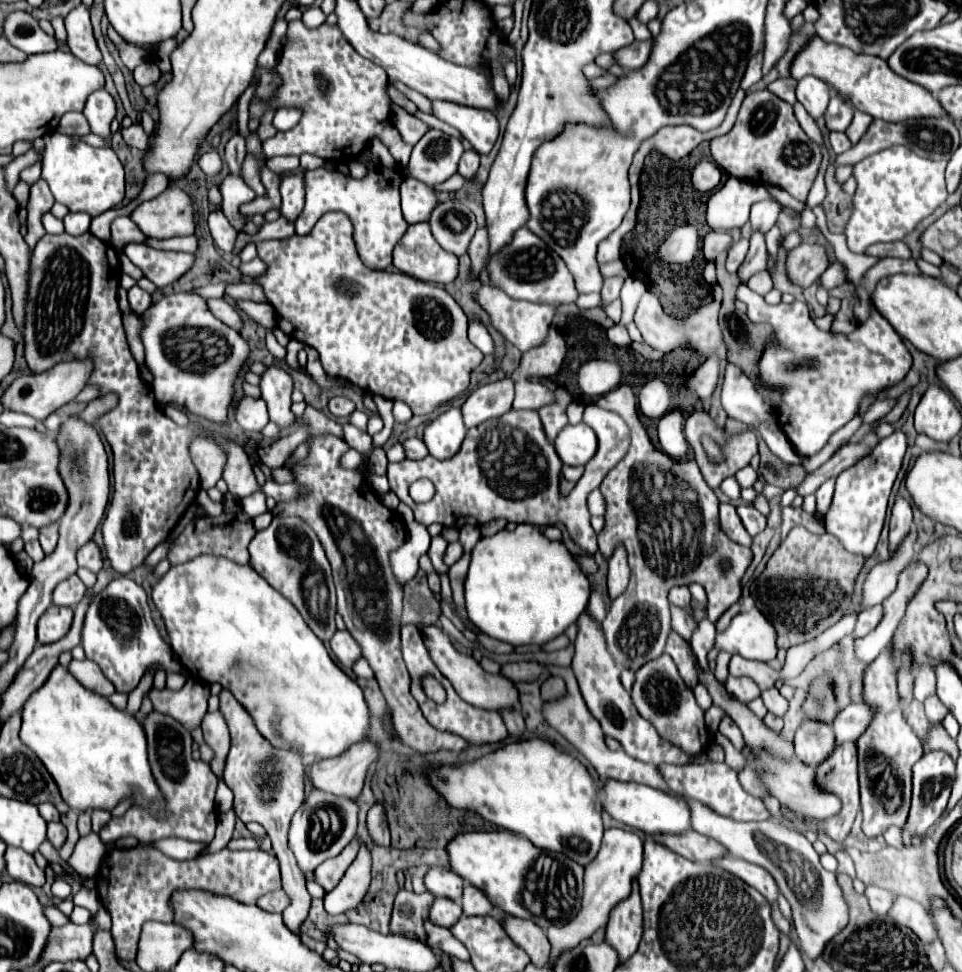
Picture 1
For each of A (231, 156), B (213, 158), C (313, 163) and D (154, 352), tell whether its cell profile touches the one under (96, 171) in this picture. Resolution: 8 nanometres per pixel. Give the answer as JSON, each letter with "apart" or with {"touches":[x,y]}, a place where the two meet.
{"A":"apart","B":"apart","C":"apart","D":"apart"}

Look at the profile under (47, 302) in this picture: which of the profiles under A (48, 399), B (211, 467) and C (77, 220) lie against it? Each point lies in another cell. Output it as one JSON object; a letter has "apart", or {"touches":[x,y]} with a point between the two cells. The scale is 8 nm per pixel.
{"A":{"touches":[68,361]},"B":{"touches":[194,462]},"C":{"touches":[76,235]}}

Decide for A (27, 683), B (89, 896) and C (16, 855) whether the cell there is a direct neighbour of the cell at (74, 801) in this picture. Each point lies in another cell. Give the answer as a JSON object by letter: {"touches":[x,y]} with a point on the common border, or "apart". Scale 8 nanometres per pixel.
{"A":{"touches":[40,686]},"B":"apart","C":"apart"}

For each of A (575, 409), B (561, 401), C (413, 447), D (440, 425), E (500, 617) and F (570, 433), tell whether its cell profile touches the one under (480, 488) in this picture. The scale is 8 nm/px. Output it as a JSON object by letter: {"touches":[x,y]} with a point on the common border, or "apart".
{"A":{"touches":[583,412]},"B":{"touches":[543,428]},"C":{"touches":[416,459]},"D":{"touches":[456,452]},"E":{"touches":[534,525]},"F":{"touches":[596,439]}}

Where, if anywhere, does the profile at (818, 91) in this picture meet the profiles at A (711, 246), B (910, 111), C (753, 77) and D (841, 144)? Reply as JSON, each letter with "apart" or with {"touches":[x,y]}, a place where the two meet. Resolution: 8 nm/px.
{"A":"apart","B":{"touches":[820,79]},"C":"apart","D":"apart"}

